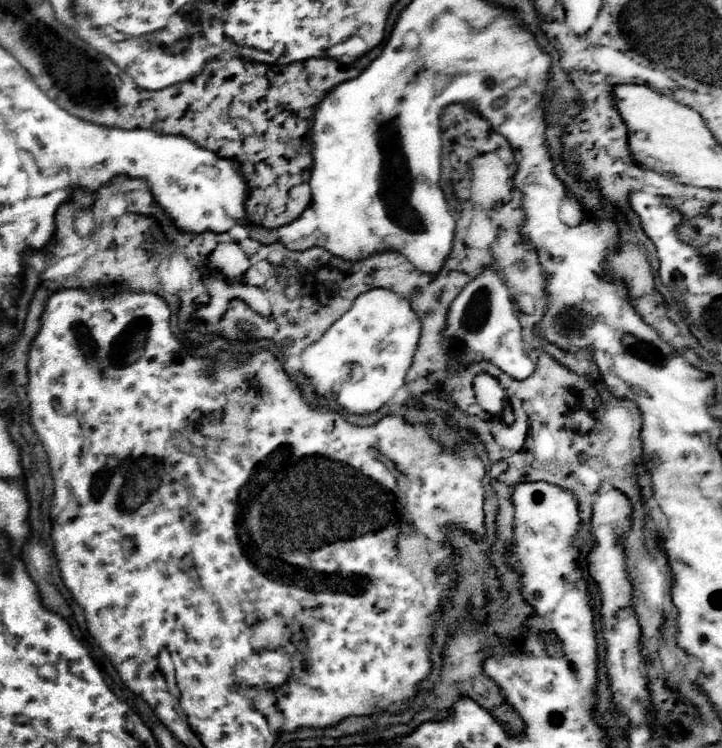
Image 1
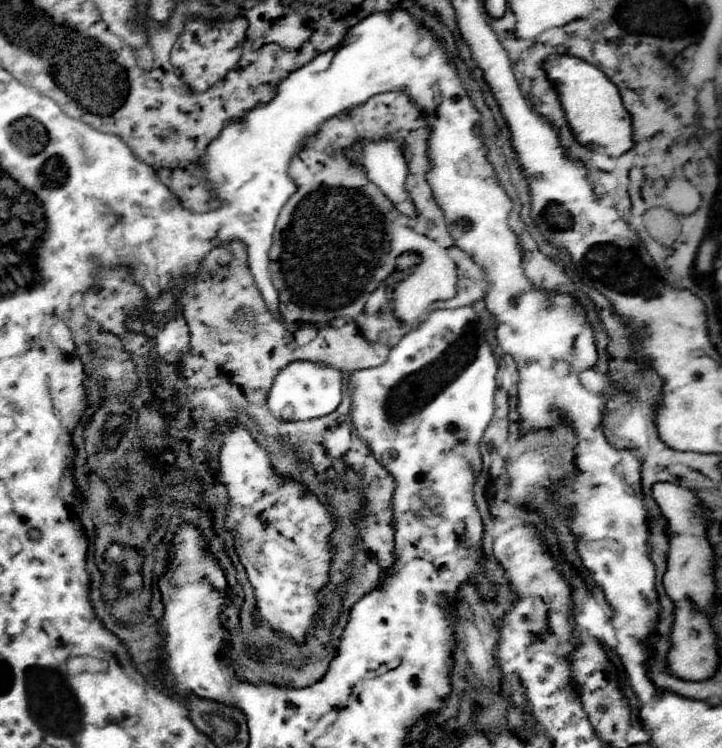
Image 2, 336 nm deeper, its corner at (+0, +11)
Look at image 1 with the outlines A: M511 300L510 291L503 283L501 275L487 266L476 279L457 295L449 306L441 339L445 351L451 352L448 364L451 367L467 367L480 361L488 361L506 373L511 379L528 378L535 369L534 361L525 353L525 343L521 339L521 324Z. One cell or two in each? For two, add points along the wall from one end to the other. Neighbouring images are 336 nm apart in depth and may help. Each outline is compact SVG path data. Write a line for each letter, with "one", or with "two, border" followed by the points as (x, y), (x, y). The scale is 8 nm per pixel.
A: one

